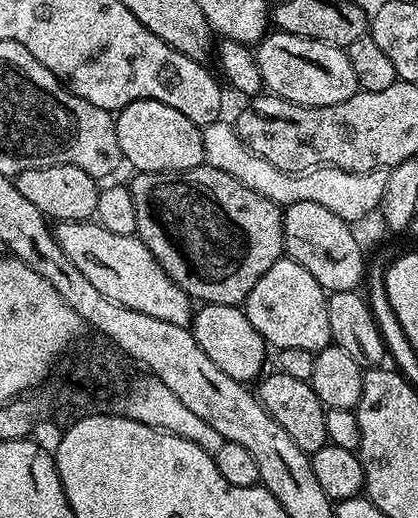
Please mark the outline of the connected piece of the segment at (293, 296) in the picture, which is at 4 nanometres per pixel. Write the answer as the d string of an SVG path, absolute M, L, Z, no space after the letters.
M281 256L265 272L262 280L250 288L242 309L269 347L276 350L306 348L315 352L333 345L330 320L326 317L327 303L328 294L320 287L318 280L314 280L314 276L310 276L310 272L306 272L306 268L302 268L302 264L293 258Z

